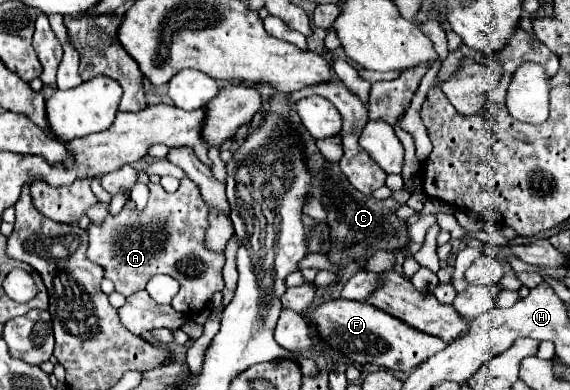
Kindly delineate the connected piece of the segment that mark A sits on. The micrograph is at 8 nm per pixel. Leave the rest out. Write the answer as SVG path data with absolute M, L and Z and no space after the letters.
M182 179L176 193L166 193L160 183L148 183L148 205L138 211L134 201L128 201L118 215L108 215L102 223L88 225L88 261L104 269L106 279L114 281L116 291L124 297L144 289L152 275L164 273L180 283L180 291L172 307L186 317L200 313L216 291L224 289L222 267L224 257L212 255L204 247L208 229L208 205L200 199L200 189L190 179Z

